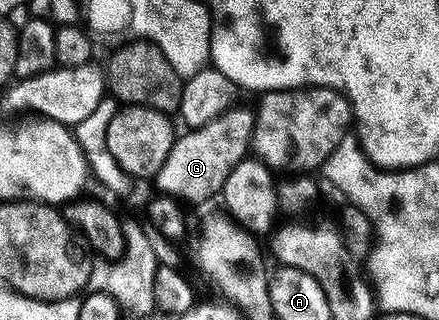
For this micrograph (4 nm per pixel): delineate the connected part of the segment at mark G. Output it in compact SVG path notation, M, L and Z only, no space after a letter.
M241 105L235 106L229 111L225 111L220 117L216 117L212 121L208 121L208 125L203 127L195 127L187 130L187 135L179 134L174 140L172 149L168 153L168 161L164 161L164 165L160 169L160 173L156 176L156 184L163 196L172 200L177 200L179 204L186 203L202 203L205 199L210 199L221 192L224 181L228 181L228 173L232 173L232 169L241 161L247 158L248 152L251 150L254 142L254 117L255 112L250 111Z

